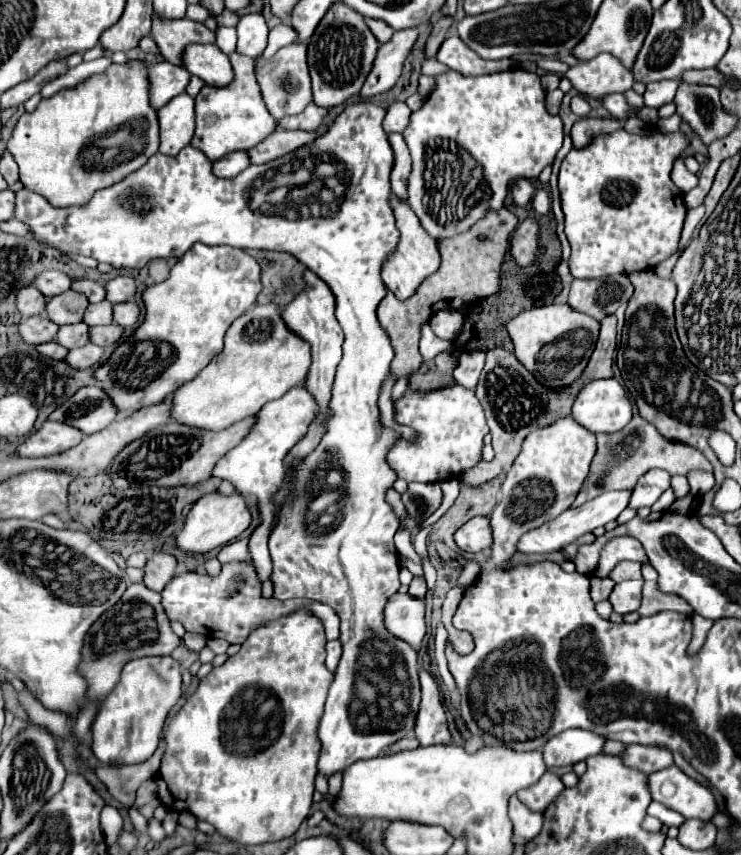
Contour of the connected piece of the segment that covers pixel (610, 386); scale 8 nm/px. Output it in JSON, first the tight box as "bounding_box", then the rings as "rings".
{"bounding_box":[571,379,633,433],"rings":[[[599,379],[581,389],[571,415],[591,433],[615,433],[631,421],[633,405],[615,379]]]}

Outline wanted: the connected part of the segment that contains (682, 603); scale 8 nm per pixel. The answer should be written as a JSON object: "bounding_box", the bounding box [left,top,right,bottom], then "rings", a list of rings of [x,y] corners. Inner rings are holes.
{"bounding_box":[639,581,693,617],"rings":[[[645,581],[643,603],[639,607],[641,617],[661,613],[661,611],[679,611],[685,615],[693,615],[693,609],[689,607],[689,603],[683,597],[661,593],[661,589],[657,589],[657,581]]]}

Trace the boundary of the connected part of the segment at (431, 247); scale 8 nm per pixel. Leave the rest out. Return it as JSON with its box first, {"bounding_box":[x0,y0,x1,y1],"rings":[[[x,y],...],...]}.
{"bounding_box":[383,197,439,301],"rings":[[[391,197],[391,205],[395,211],[395,219],[397,219],[397,229],[401,231],[401,241],[399,247],[395,251],[395,255],[383,265],[383,281],[387,285],[387,289],[401,301],[409,299],[421,285],[421,281],[425,281],[429,275],[433,275],[439,269],[439,249],[433,237],[429,237],[429,233],[425,233],[425,229],[421,227],[417,215],[411,211],[411,207],[405,201],[399,201],[397,197]]]}

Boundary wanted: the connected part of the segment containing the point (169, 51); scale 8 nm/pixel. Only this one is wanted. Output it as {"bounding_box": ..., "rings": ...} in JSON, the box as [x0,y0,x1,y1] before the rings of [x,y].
{"bounding_box":[151,15,215,65],"rings":[[[153,15],[153,29],[151,35],[165,57],[173,65],[181,65],[181,53],[191,43],[215,43],[215,31],[207,29],[203,23],[191,19],[175,19],[163,21]]]}

